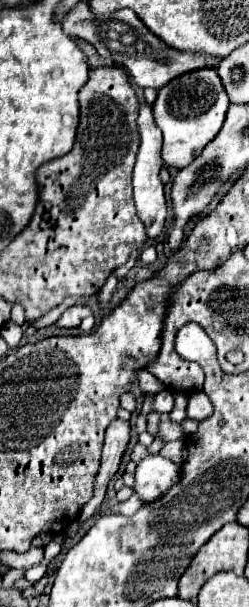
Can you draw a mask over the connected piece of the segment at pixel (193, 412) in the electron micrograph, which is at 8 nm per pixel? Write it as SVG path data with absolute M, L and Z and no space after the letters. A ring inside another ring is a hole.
M193 392L187 402L187 416L193 420L205 420L213 414L213 404L205 392Z

